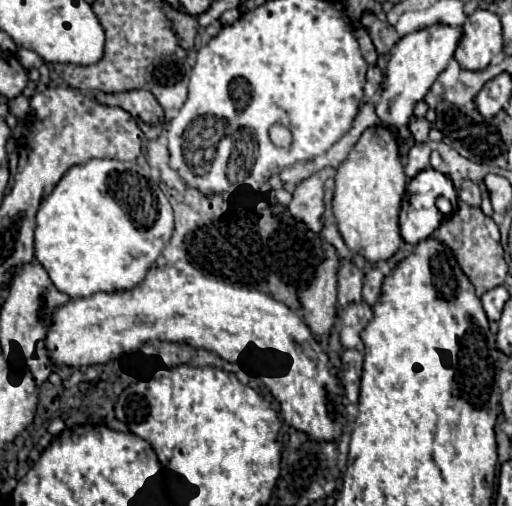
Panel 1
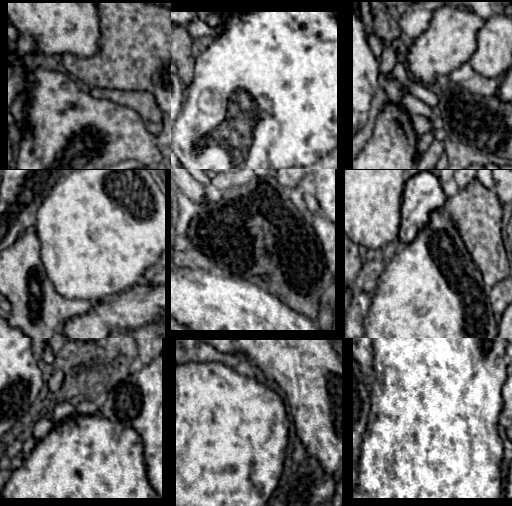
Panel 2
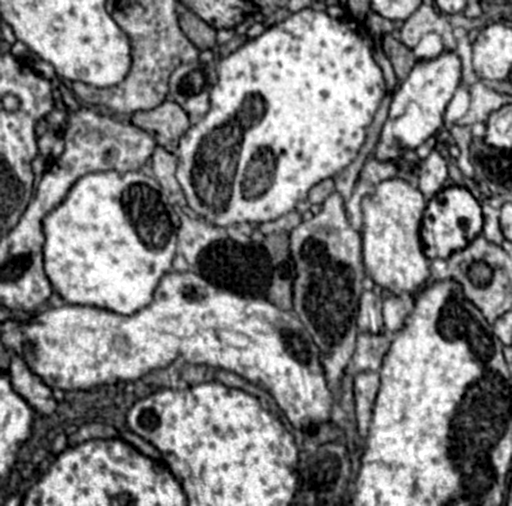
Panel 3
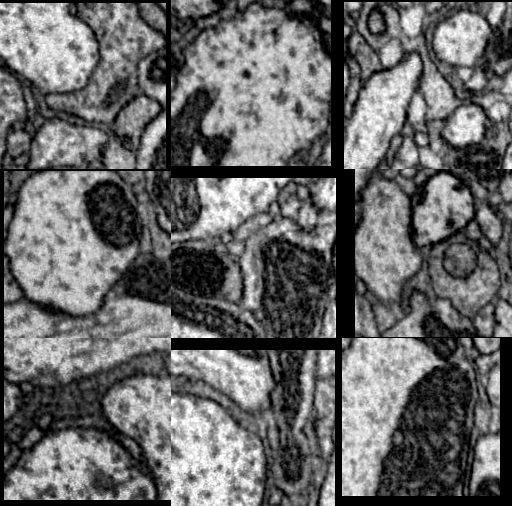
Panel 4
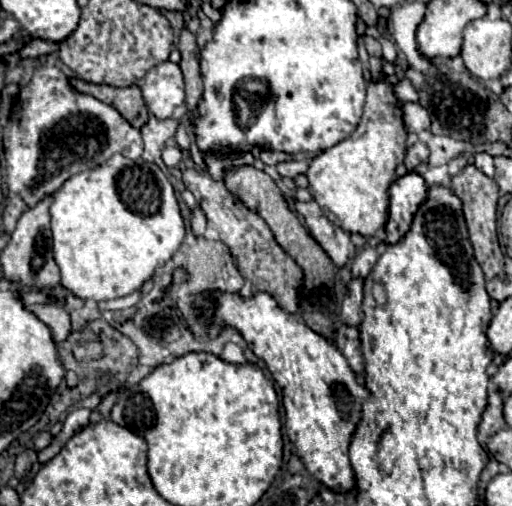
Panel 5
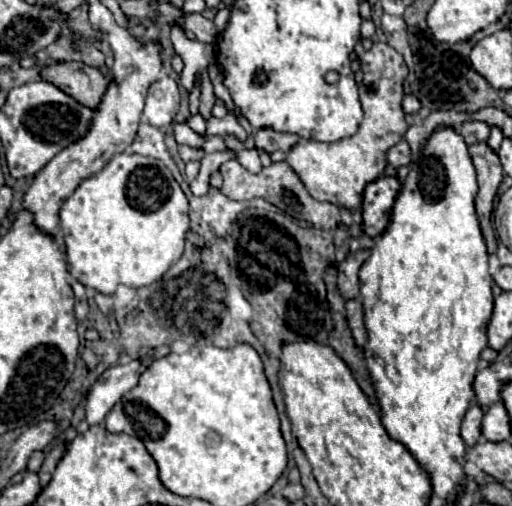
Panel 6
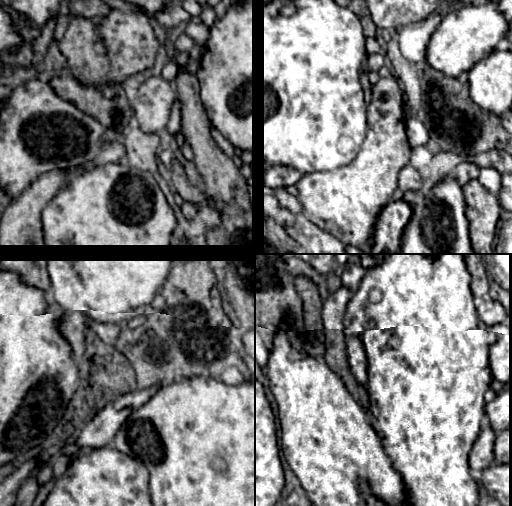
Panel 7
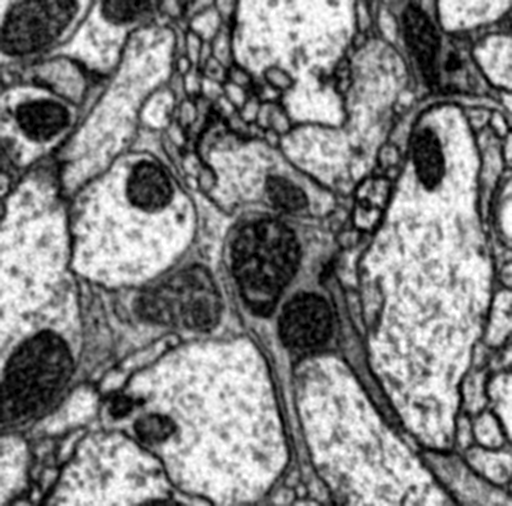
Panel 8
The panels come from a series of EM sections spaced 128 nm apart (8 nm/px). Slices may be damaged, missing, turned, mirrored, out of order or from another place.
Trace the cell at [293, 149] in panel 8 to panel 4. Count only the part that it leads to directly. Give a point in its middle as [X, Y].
[383, 256]

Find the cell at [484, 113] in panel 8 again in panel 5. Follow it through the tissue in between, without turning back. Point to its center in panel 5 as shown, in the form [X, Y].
[457, 165]

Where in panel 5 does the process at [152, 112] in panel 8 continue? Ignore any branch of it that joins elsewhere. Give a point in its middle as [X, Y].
[164, 87]

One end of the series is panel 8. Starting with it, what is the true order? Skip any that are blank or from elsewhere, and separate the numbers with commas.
8, 6, 7, 5, 2, 1, 3, 4

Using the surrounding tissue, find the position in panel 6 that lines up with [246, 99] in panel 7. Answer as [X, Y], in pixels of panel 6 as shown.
[255, 87]

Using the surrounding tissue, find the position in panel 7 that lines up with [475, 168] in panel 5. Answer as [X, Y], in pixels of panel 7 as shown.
[476, 194]

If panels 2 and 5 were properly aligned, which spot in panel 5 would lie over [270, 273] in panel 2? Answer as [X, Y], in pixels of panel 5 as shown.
[277, 281]

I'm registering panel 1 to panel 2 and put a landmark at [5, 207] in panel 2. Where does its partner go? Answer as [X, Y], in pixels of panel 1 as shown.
[11, 207]

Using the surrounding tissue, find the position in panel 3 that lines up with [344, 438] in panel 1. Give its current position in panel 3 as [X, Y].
[356, 452]

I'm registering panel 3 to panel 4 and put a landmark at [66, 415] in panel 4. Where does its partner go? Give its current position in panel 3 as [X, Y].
[92, 429]

